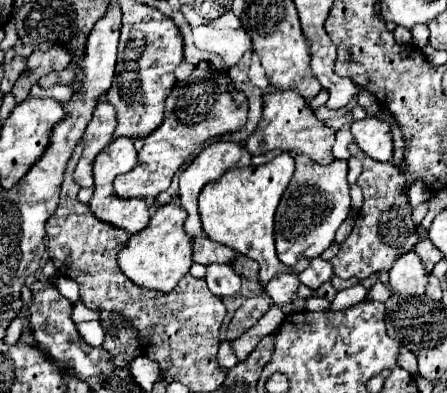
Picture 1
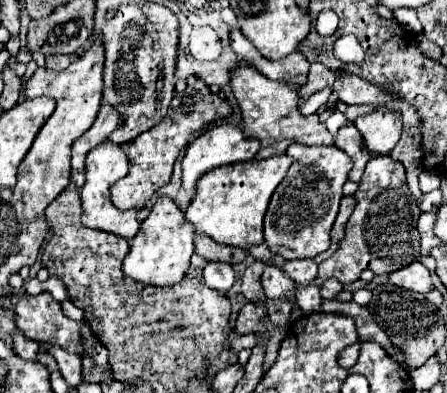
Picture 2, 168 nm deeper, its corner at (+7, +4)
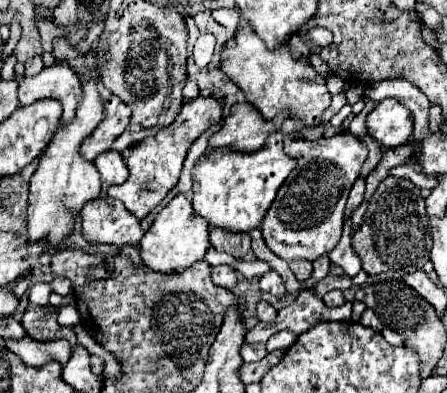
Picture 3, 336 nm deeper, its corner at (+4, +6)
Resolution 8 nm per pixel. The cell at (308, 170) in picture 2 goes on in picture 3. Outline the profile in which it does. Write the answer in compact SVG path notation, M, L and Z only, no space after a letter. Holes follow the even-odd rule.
M348 132L316 142L300 140L294 134L284 138L284 152L298 160L298 166L280 186L260 230L266 246L286 262L304 258L316 260L328 254L340 240L344 224L344 206L354 180L366 160L366 146Z

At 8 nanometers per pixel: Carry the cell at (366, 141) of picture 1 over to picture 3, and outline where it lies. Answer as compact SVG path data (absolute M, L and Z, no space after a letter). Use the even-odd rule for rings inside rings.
M386 98L366 118L368 134L378 140L384 148L396 148L410 142L414 118L394 98Z

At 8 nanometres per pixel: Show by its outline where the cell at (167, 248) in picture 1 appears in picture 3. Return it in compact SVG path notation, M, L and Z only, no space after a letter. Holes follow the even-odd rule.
M176 194L156 216L150 230L140 240L140 258L142 264L154 272L176 272L192 266L194 262L204 260L208 250L208 222L194 214L188 196Z

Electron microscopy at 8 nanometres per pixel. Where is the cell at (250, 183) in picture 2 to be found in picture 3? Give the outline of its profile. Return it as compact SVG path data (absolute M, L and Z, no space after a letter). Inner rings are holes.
M282 132L268 138L264 150L252 154L236 154L230 150L214 150L198 160L194 166L192 208L198 216L208 220L214 228L230 232L250 232L258 228L288 174L296 168L296 160L282 150Z

